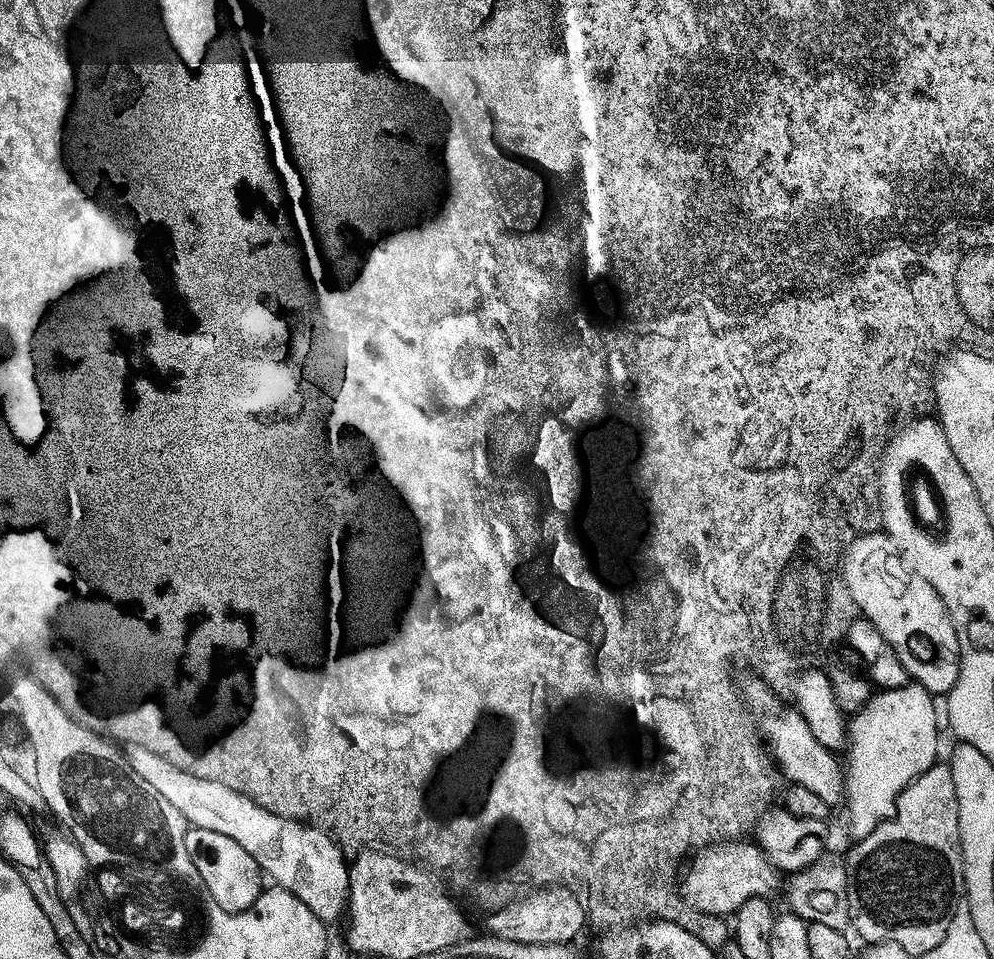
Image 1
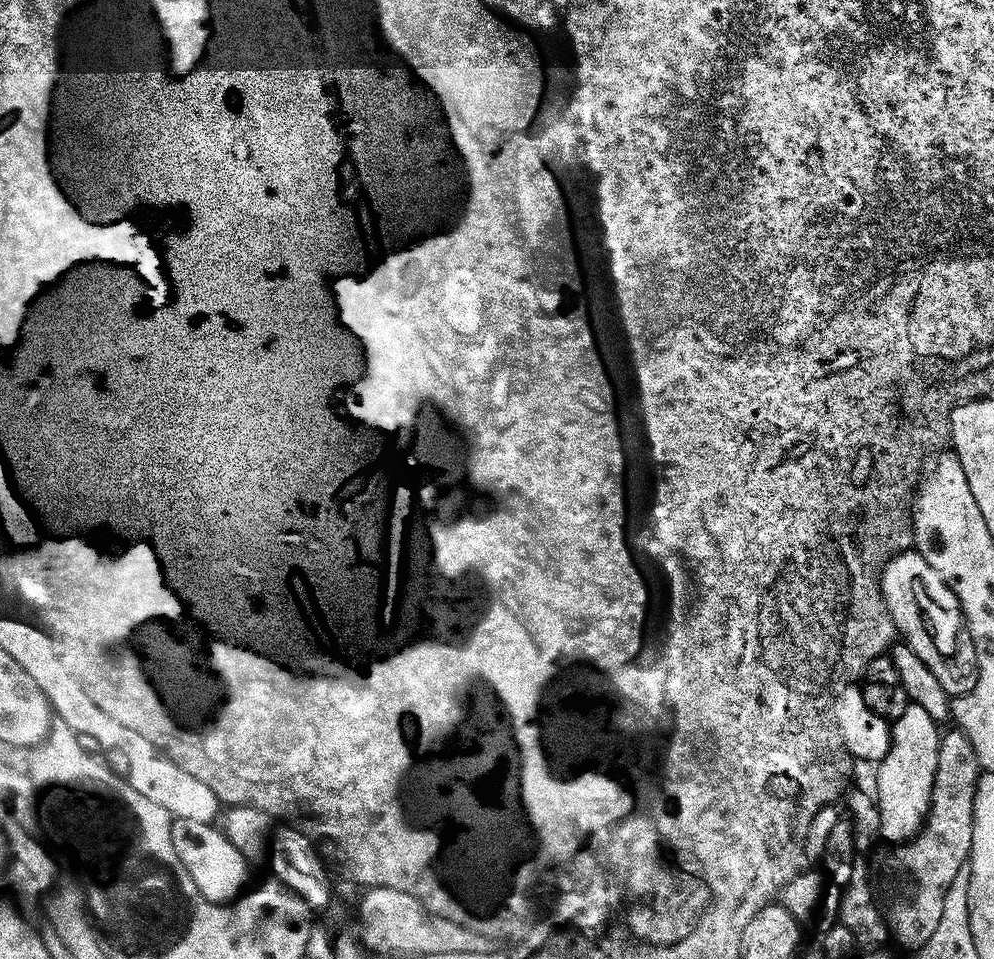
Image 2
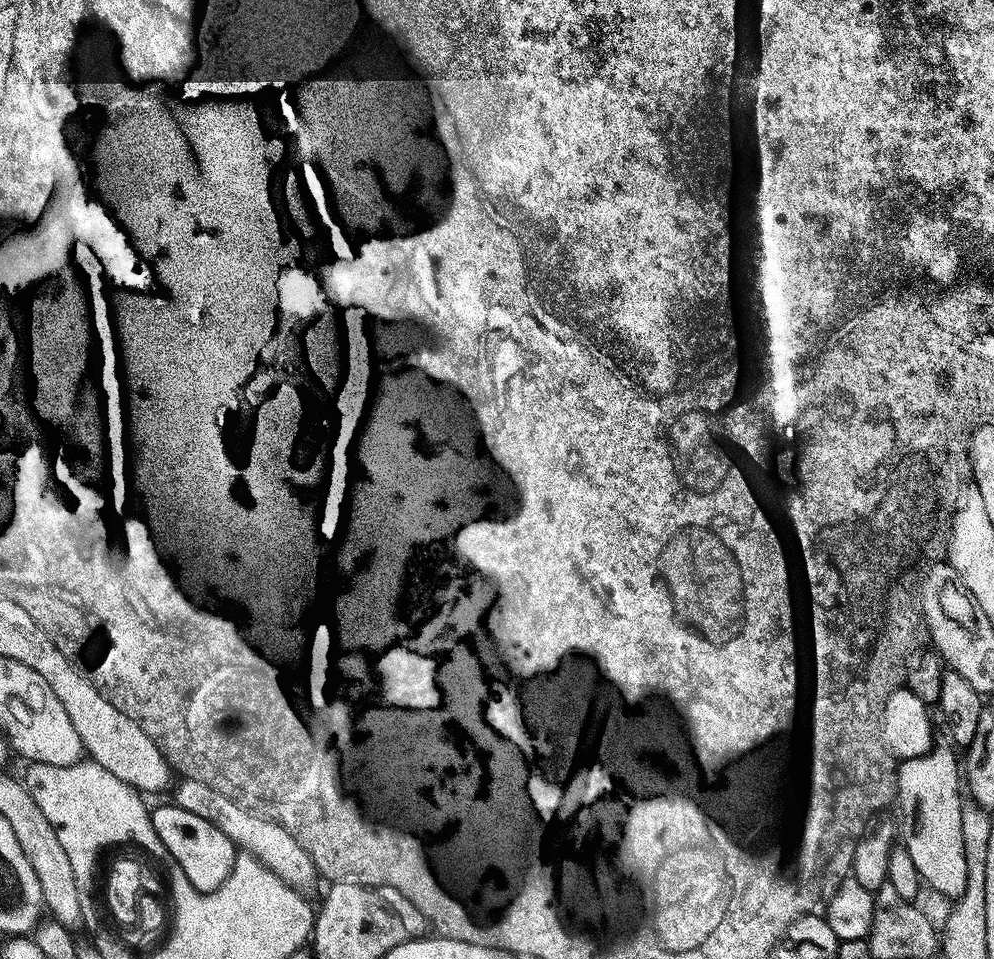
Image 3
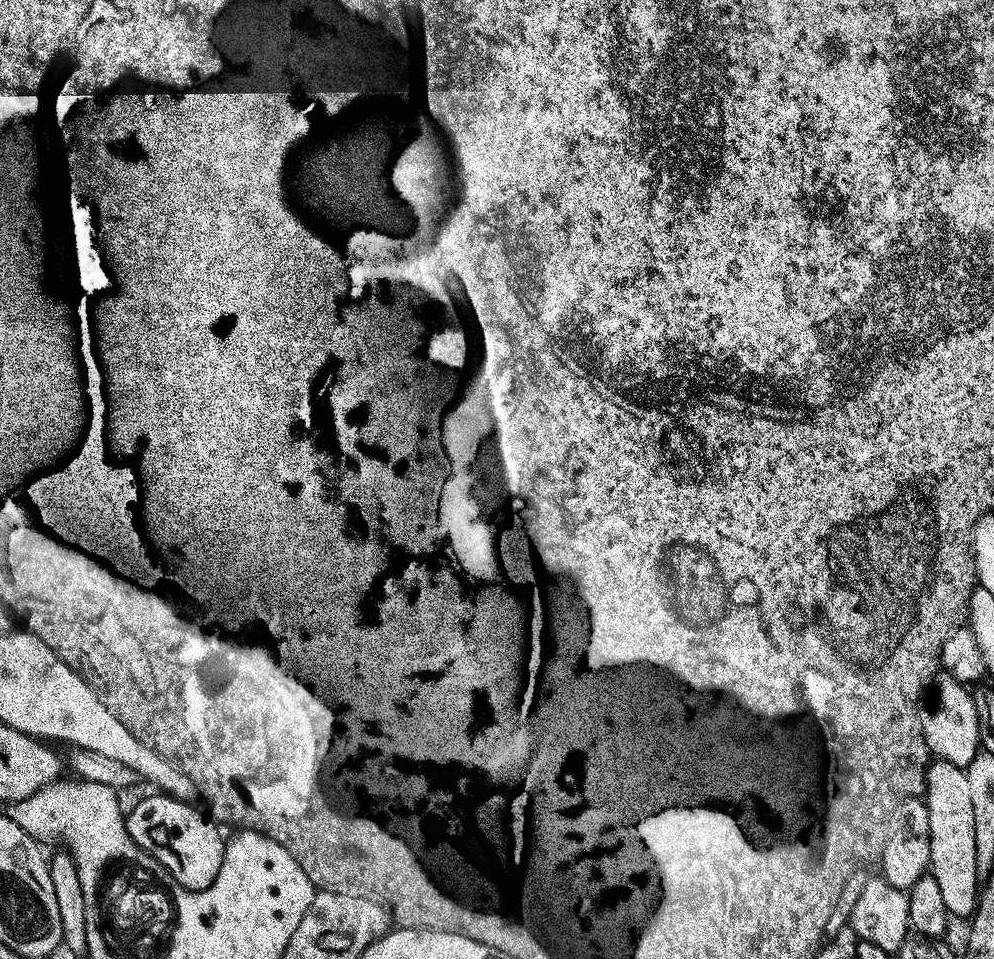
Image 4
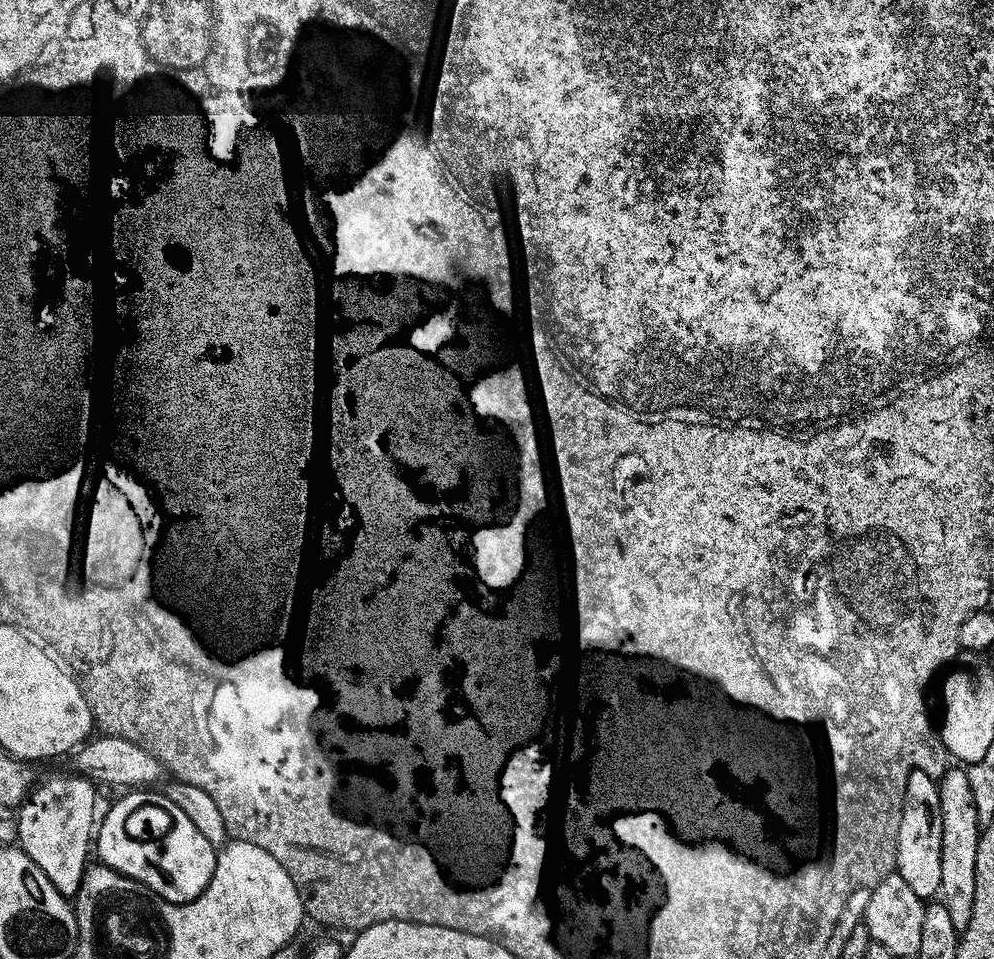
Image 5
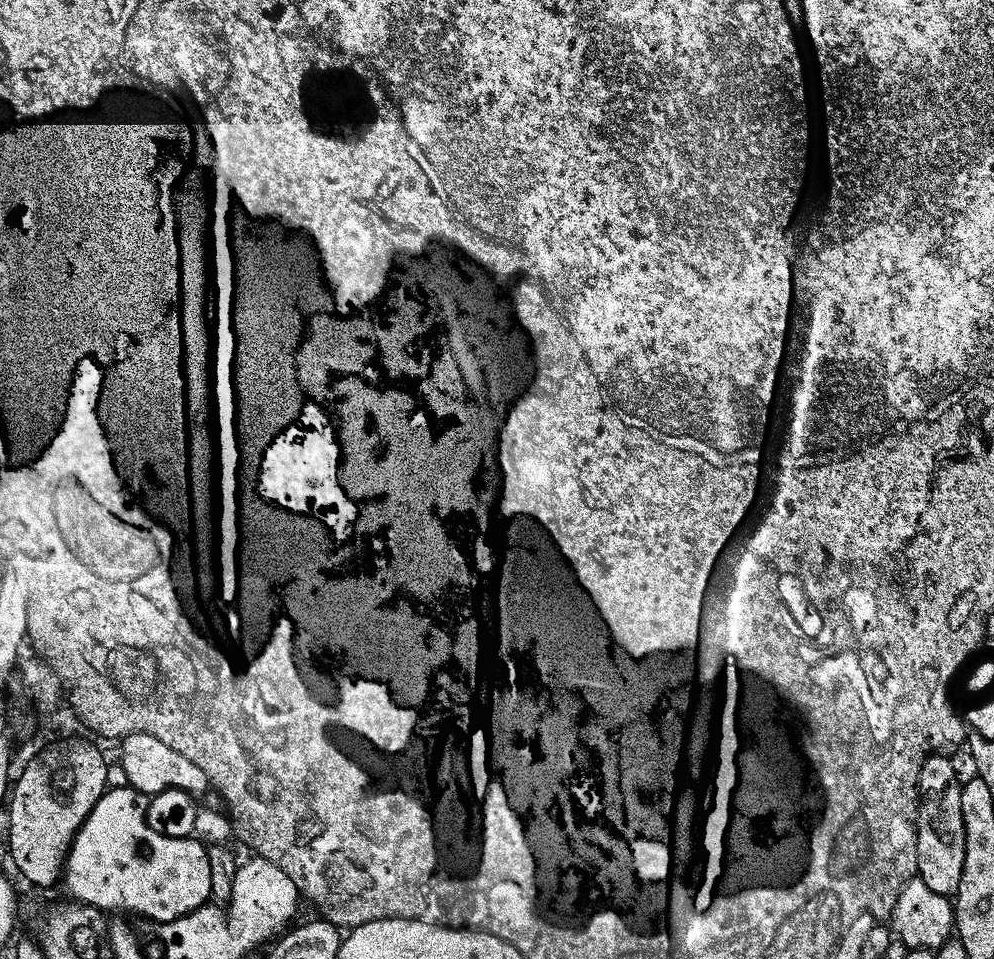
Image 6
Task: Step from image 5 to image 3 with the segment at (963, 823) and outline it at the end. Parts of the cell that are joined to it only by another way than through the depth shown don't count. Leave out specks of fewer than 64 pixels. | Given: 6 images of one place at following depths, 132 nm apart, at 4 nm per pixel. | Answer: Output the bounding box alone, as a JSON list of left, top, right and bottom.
[896,746,966,898]

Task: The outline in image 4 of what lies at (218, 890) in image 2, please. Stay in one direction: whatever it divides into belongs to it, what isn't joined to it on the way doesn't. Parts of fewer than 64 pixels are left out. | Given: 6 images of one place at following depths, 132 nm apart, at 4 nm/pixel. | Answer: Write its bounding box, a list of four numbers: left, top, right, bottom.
[126,794,226,892]

